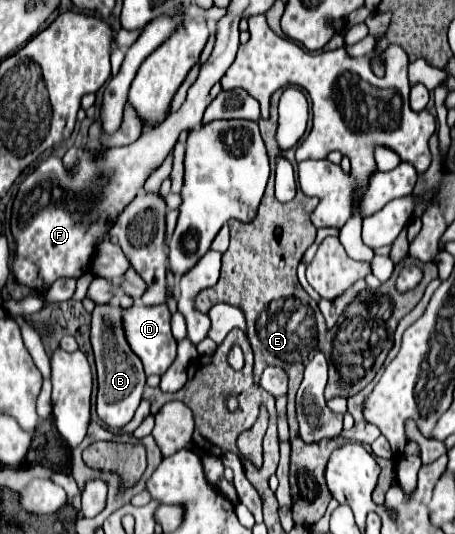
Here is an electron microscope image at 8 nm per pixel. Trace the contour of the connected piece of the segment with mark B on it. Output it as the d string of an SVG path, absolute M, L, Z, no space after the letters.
M97 305L93 311L91 321L91 345L95 353L97 365L97 379L99 379L99 393L97 393L97 415L109 427L125 427L135 409L141 403L143 389L145 389L145 371L141 359L133 355L125 331L123 331L123 309L117 305Z

